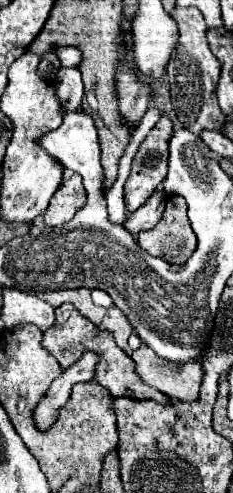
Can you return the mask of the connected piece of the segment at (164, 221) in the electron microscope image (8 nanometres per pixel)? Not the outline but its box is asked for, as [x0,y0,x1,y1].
[138,195,196,265]

